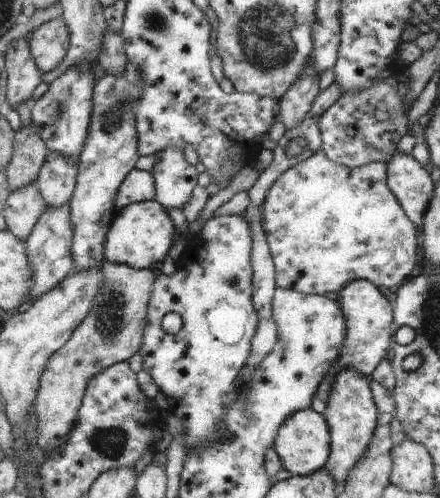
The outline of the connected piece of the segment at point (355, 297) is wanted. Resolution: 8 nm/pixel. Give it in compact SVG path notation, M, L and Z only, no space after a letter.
M355 280L341 288L334 297L339 304L343 318L345 318L345 340L339 358L335 364L327 370L325 378L317 386L314 401L310 408L319 414L325 414L327 400L335 382L335 376L341 370L355 370L361 376L369 378L370 374L381 364L383 358L387 357L389 347L394 343L391 324L393 322L393 304L387 301L385 291L380 290L374 284L366 280Z

